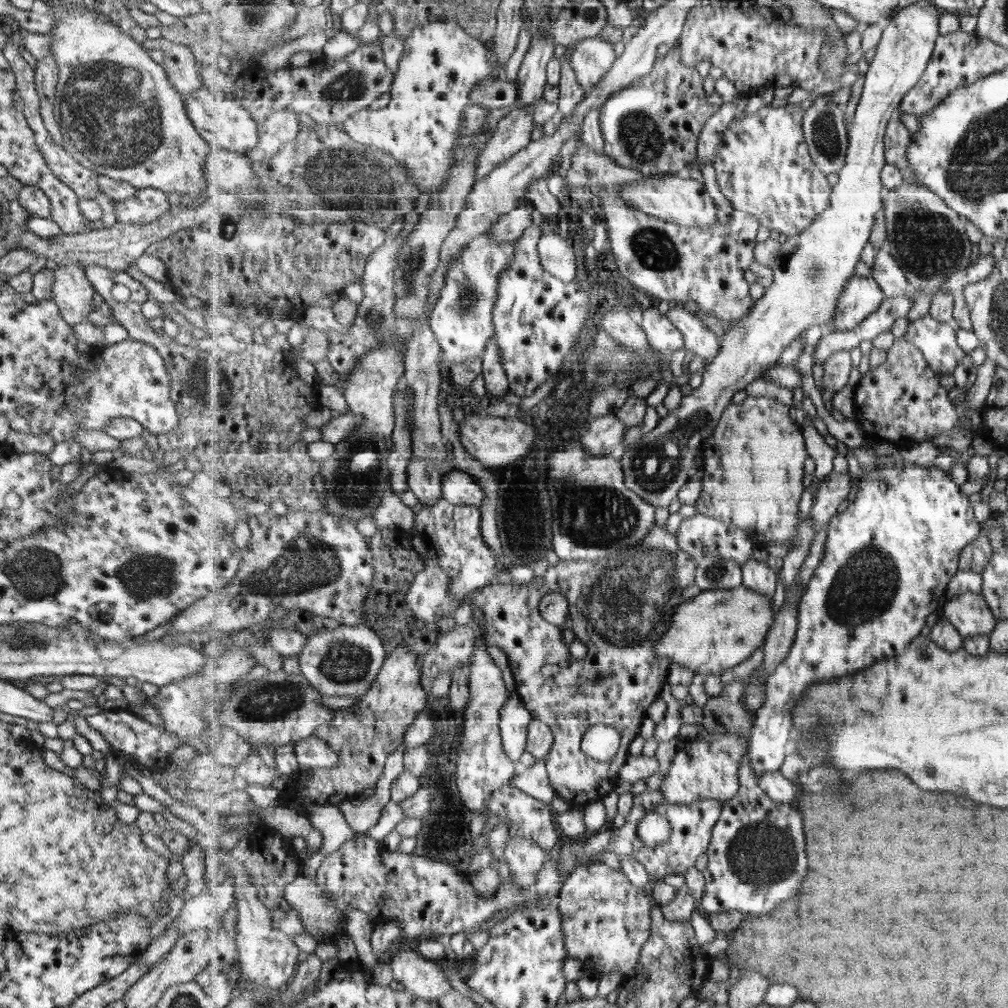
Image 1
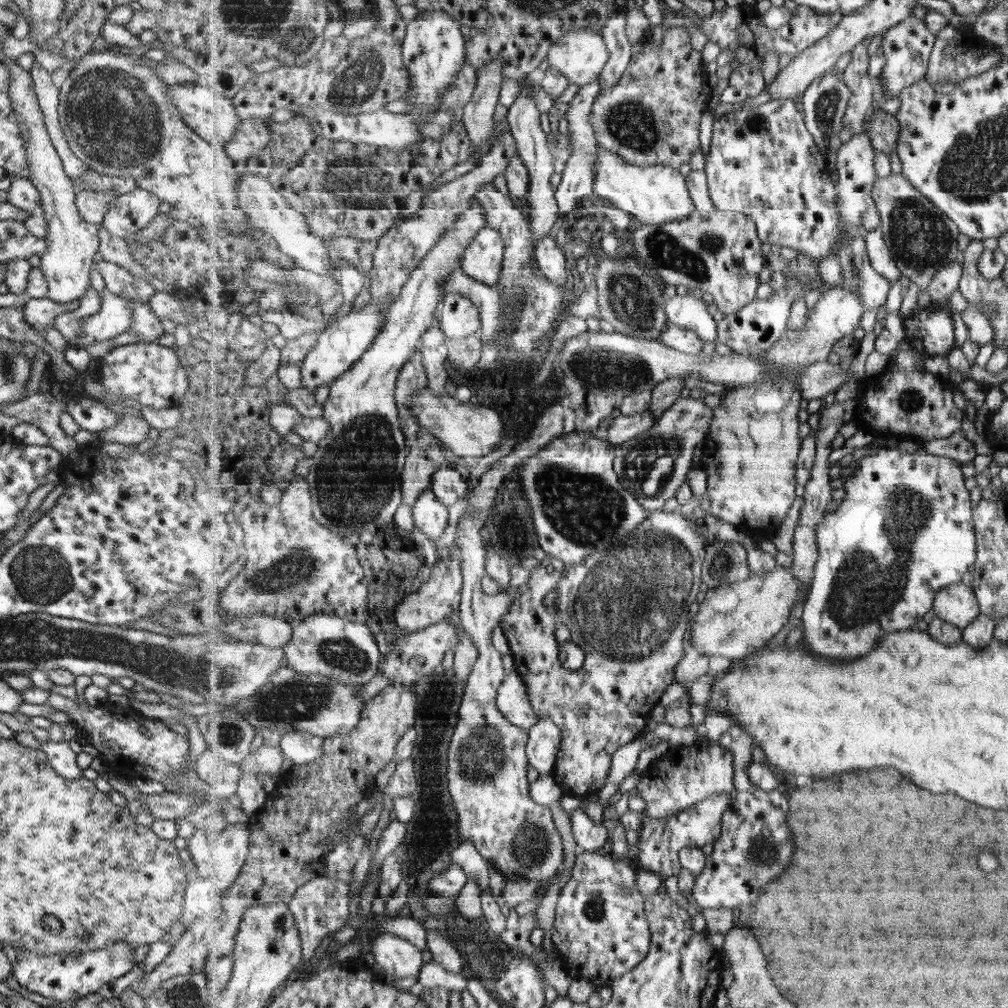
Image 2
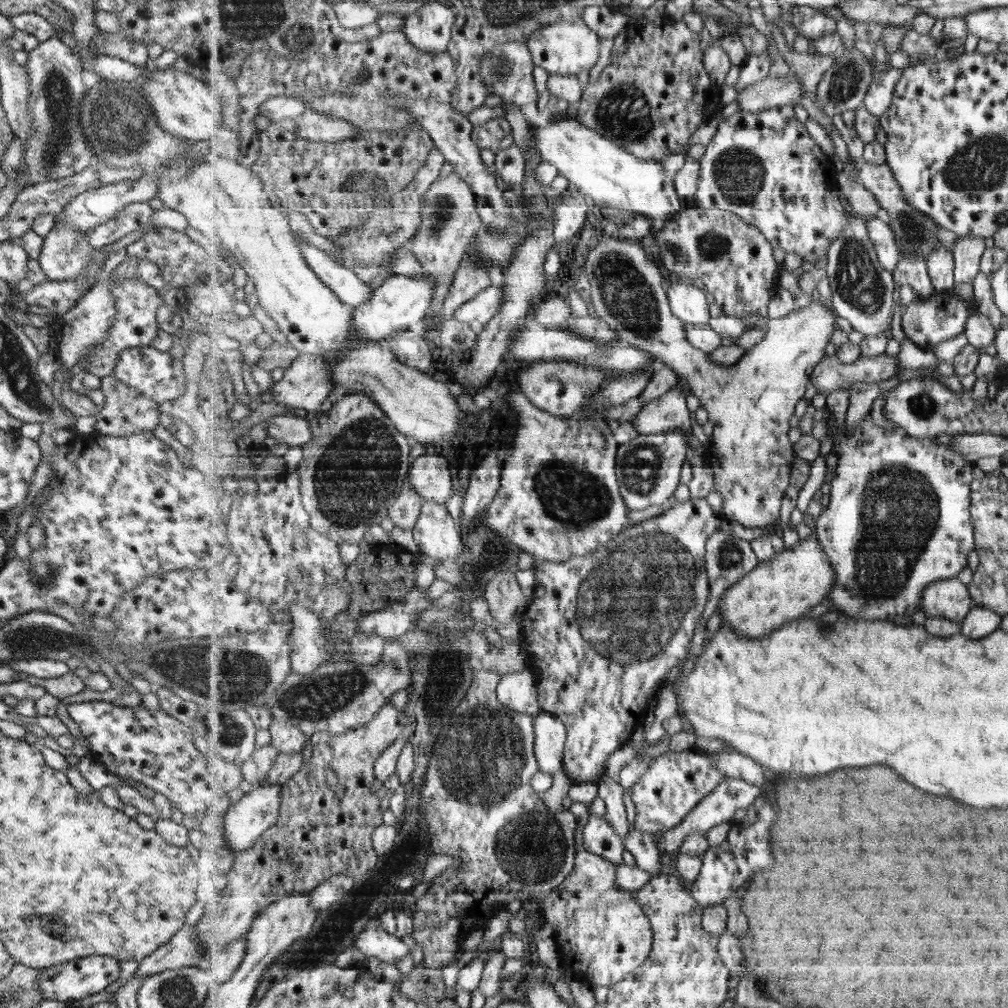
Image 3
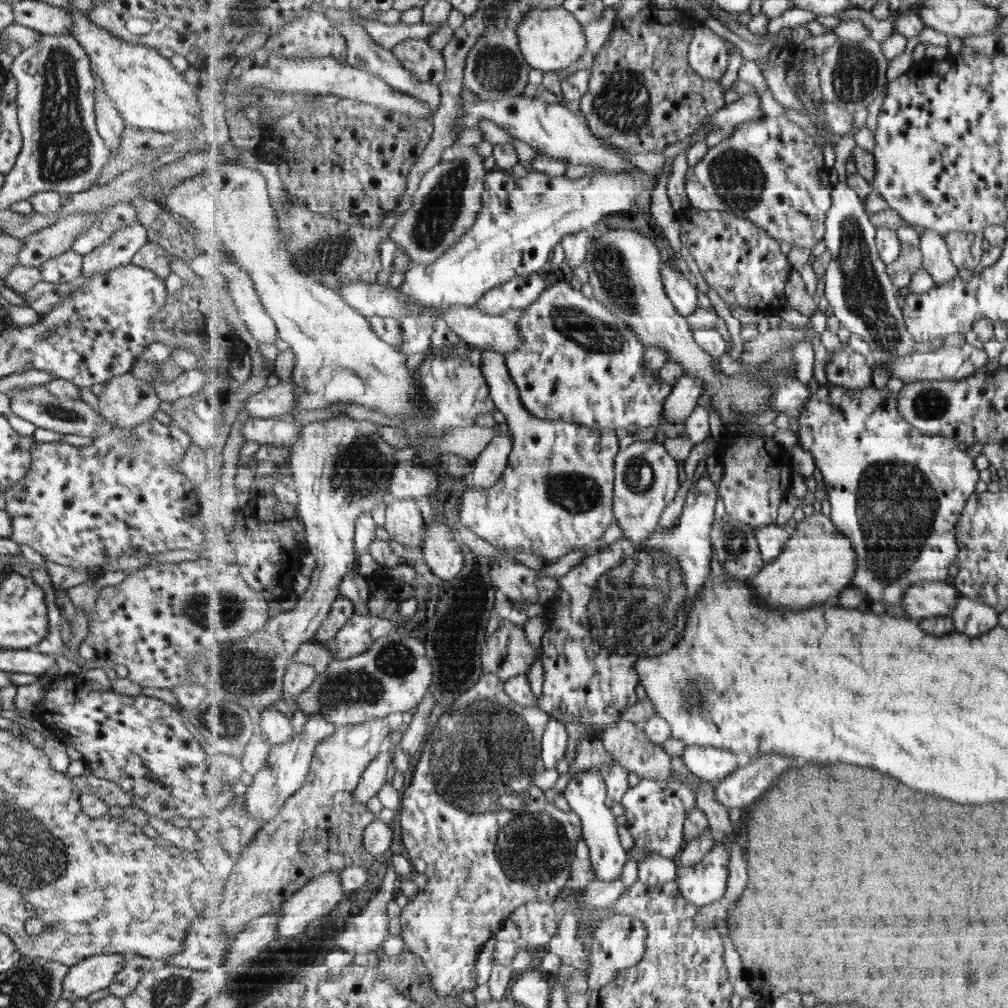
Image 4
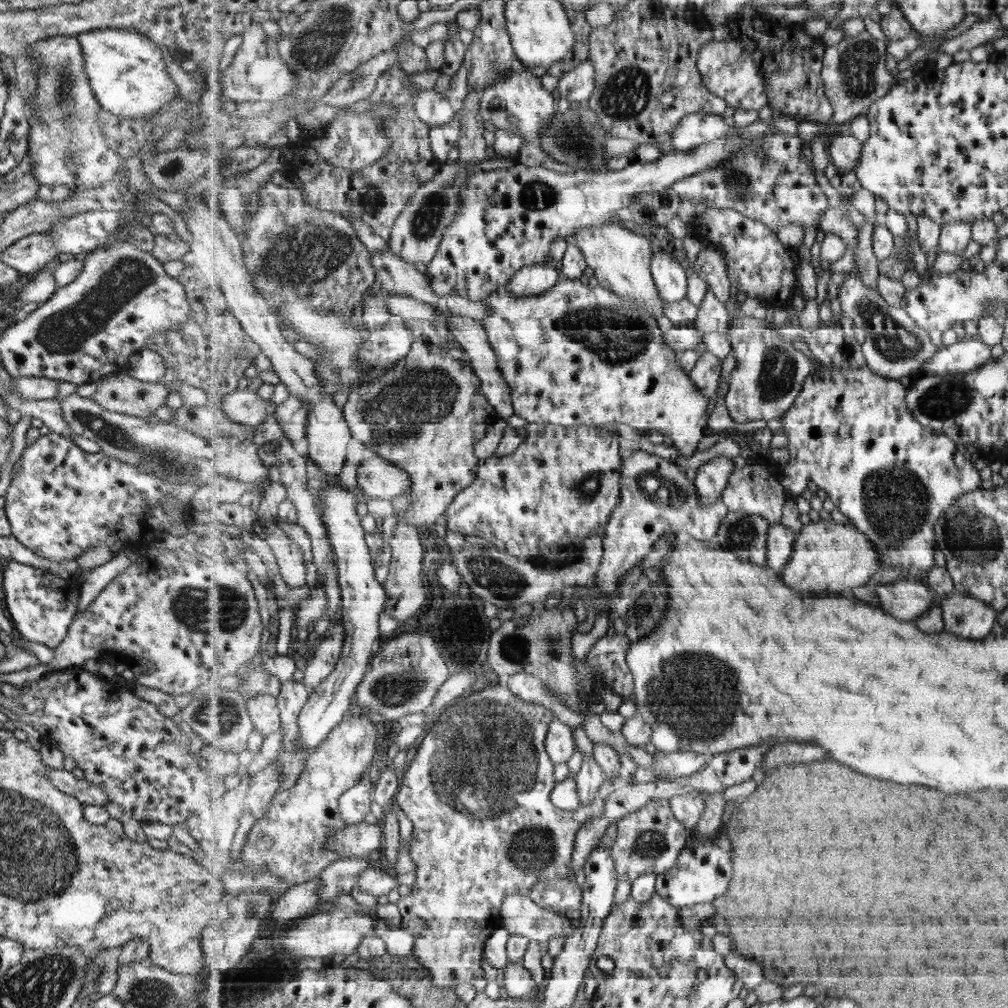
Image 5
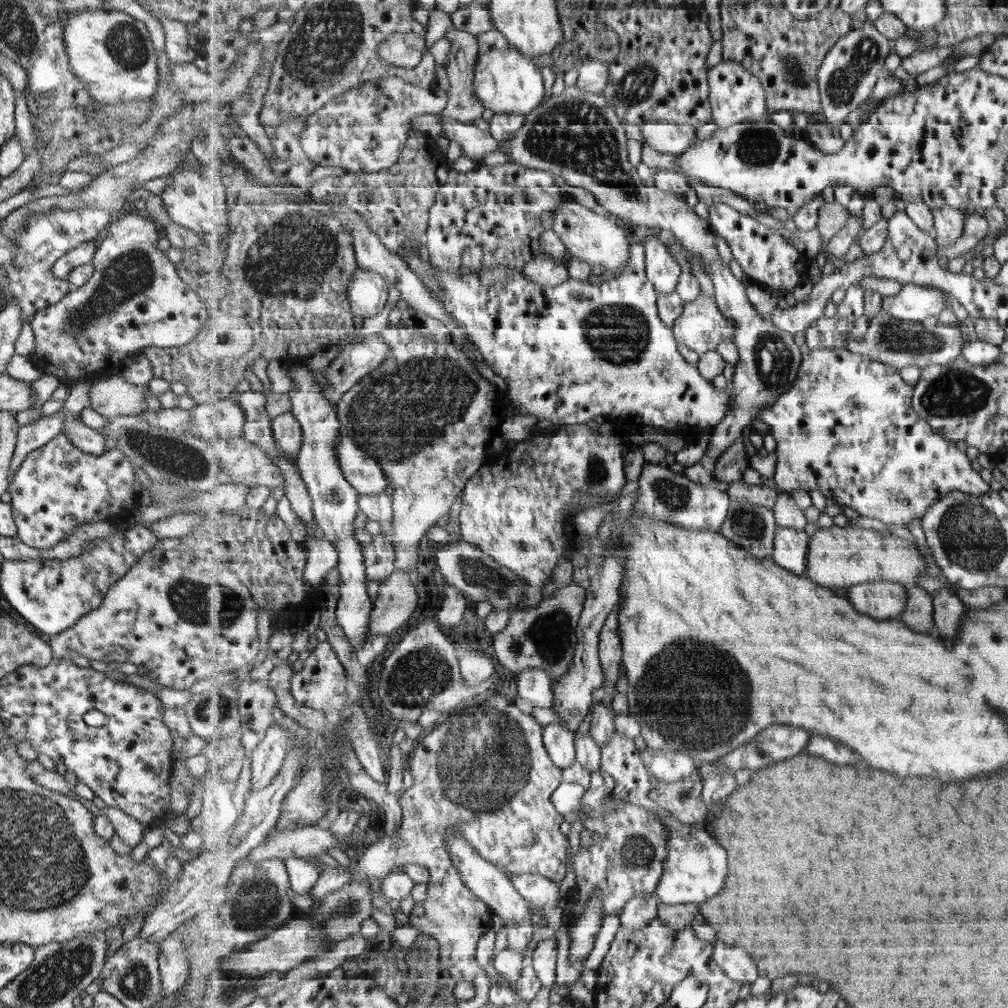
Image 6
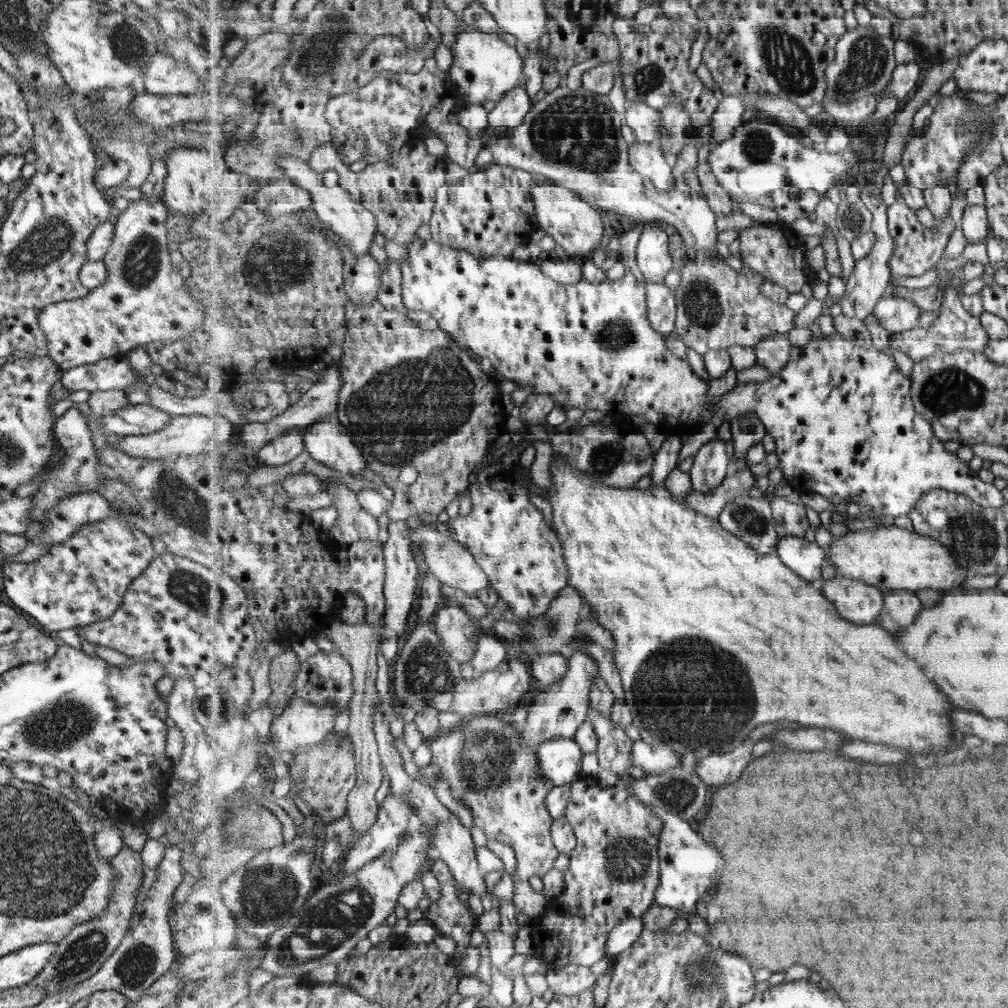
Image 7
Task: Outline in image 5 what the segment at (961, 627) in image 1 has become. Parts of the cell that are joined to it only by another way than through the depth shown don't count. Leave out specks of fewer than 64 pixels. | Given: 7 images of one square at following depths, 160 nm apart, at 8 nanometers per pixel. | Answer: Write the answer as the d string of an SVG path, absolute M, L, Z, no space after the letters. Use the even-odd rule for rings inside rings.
M894 580L879 585L874 592L879 598L881 609L901 620L916 620L924 612L940 603L936 592L914 580Z

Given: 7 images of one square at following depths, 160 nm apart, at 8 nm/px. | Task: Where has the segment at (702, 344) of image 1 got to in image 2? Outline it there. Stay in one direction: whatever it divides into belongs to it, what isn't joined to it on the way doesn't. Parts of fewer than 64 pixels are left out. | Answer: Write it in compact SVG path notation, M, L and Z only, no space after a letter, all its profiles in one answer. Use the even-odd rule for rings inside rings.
M679 290L667 300L666 312L671 323L694 330L704 342L718 340L718 322L709 314L706 303L694 293Z

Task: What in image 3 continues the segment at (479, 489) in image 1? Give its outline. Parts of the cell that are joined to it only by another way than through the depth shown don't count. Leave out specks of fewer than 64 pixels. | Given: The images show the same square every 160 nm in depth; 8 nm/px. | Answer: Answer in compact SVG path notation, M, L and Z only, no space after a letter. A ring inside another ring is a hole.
M422 455L413 464L407 482L423 496L423 500L443 505L453 494L453 476L445 456Z

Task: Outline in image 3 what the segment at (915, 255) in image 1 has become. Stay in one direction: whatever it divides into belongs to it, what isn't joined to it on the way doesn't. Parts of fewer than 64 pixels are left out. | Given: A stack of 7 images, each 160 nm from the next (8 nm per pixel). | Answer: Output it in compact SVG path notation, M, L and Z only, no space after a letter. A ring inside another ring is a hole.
M870 162L862 163L859 178L859 182L876 196L880 208L887 212L888 223L893 232L895 232L895 239L897 239L897 245L901 249L901 254L915 253L917 257L921 257L927 262L929 255L939 247L939 244L943 244L937 240L940 234L940 226L931 220L928 214L925 214L923 211L920 212L918 208L907 202L903 189L889 165L871 164Z

